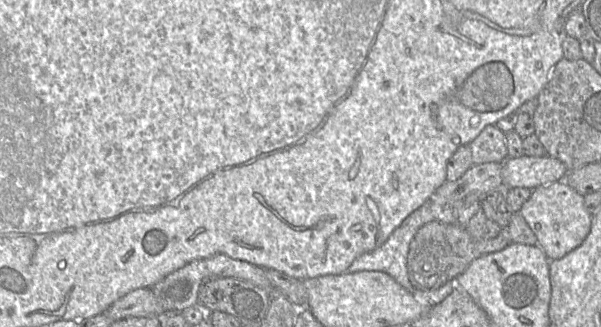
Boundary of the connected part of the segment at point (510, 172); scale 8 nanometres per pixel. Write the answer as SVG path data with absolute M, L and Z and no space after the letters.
M549 155L507 158L502 163L503 188L537 187L562 181L568 173L563 162Z

